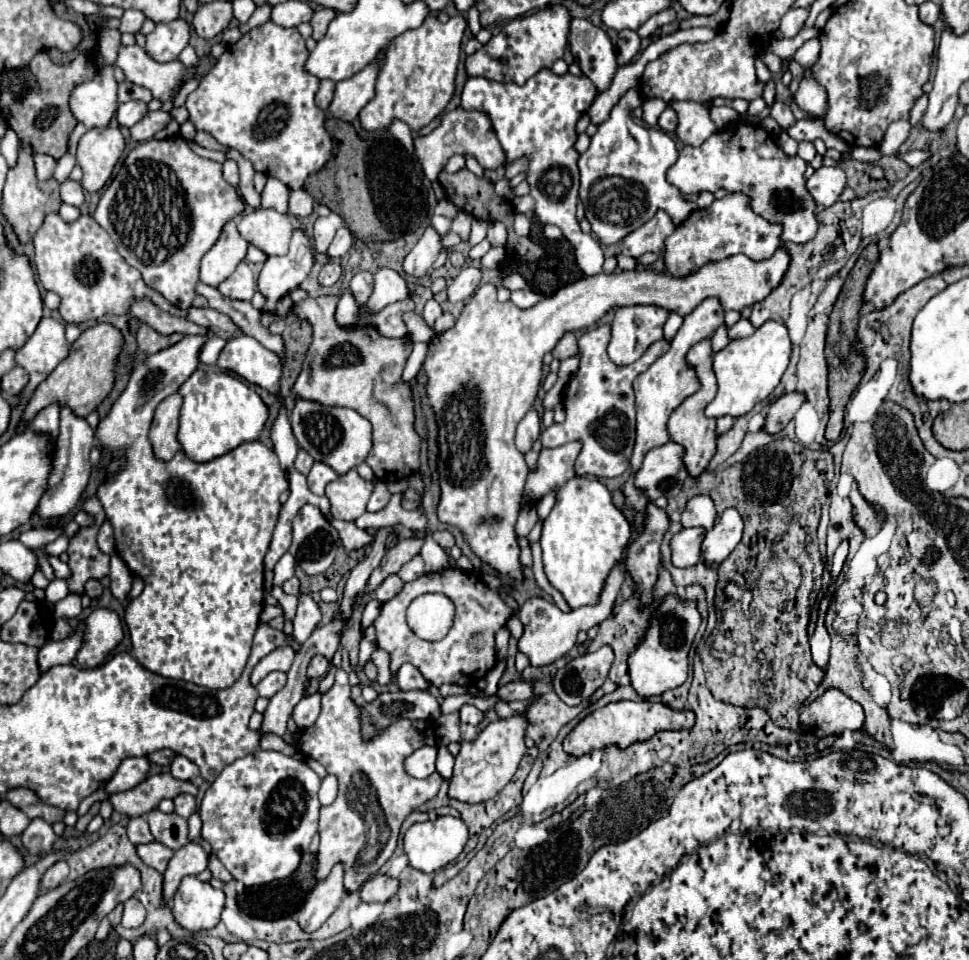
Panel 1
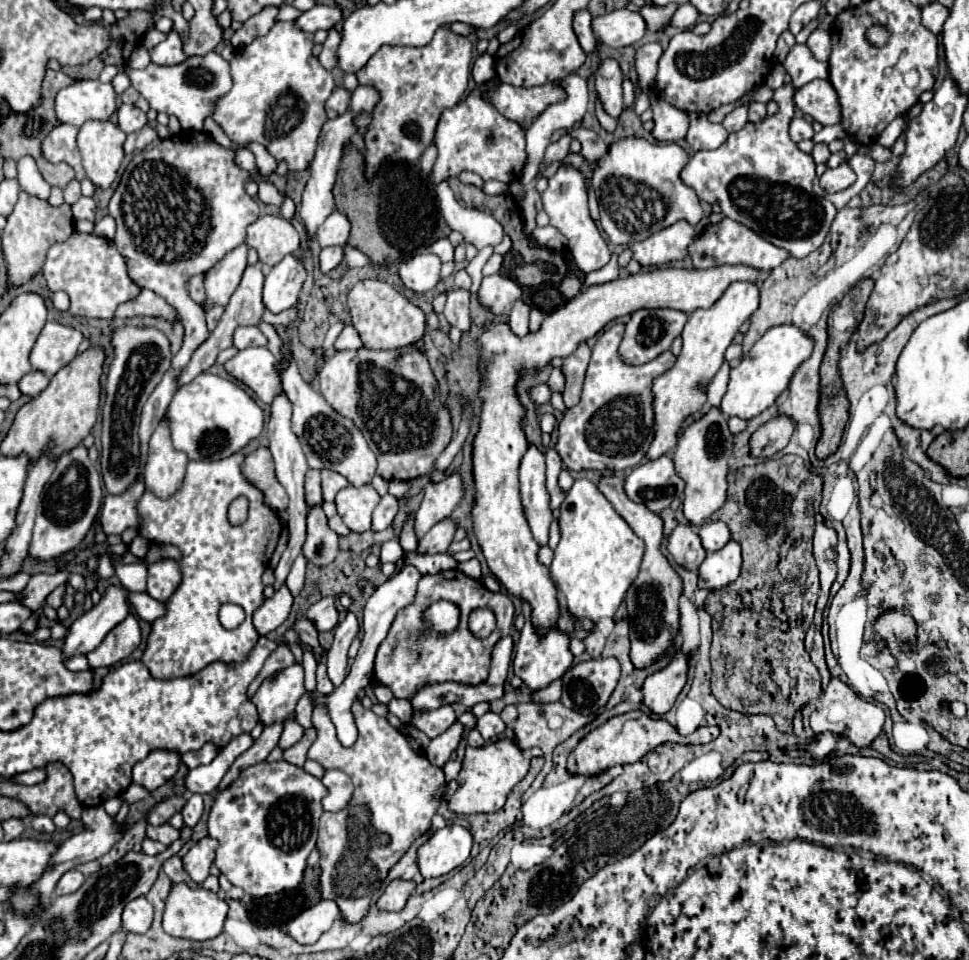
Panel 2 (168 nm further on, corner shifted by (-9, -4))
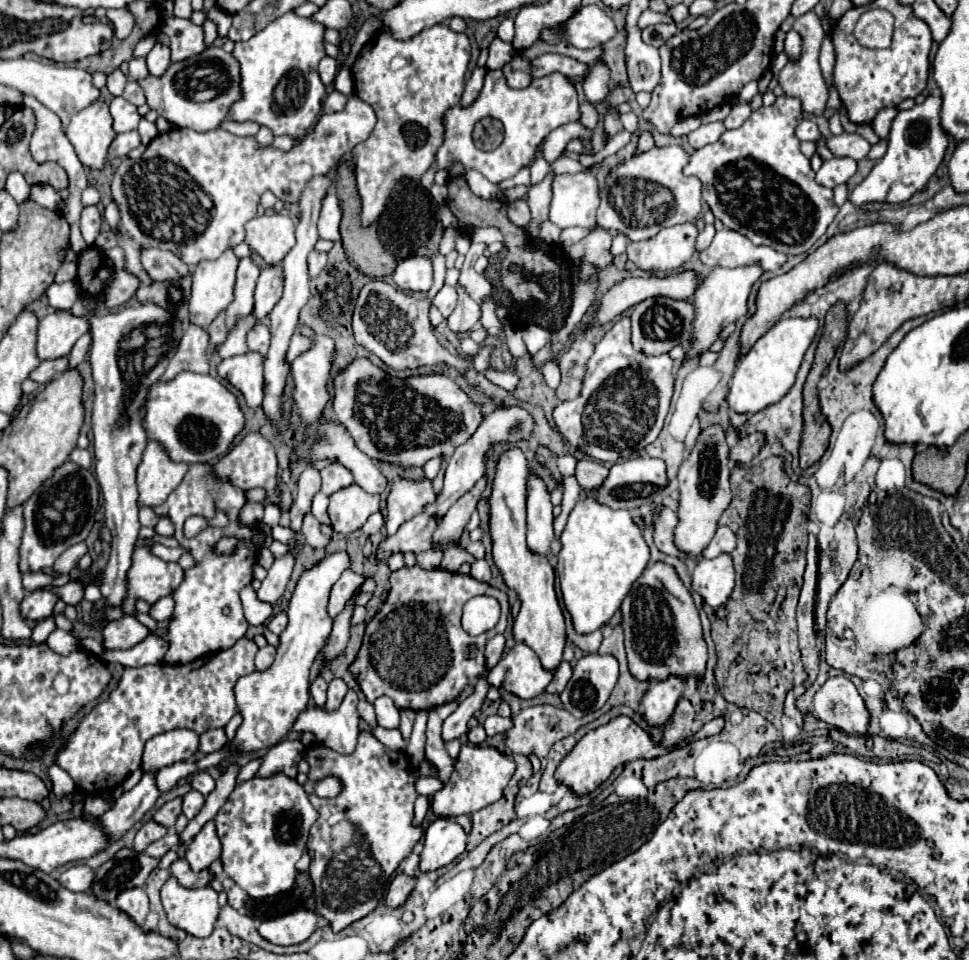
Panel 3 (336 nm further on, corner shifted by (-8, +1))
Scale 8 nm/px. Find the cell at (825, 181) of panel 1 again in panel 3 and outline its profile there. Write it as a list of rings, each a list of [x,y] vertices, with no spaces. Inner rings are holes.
[[[830,158],[816,172],[816,182],[826,188],[834,188],[838,184],[848,182],[848,178],[856,172],[856,160],[852,158]]]

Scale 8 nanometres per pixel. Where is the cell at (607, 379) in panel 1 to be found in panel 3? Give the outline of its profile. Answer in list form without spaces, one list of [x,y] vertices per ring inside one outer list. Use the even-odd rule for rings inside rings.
[[[622,316],[596,344],[592,358],[588,360],[588,372],[584,378],[584,386],[578,398],[560,402],[554,408],[554,422],[558,432],[564,436],[566,442],[582,450],[584,454],[600,460],[600,462],[618,462],[626,452],[638,454],[640,442],[646,438],[646,446],[652,444],[664,424],[668,414],[670,398],[674,392],[674,362],[668,354],[662,356],[646,356],[636,352],[630,344],[630,318]]]

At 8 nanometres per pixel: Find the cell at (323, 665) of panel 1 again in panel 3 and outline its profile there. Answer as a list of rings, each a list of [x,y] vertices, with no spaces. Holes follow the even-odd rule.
[[[318,676],[318,678],[312,682],[312,686],[310,686],[310,696],[312,696],[312,700],[314,700],[316,706],[324,706],[324,702],[326,702],[326,688],[328,688],[328,684],[324,682],[322,676]]]

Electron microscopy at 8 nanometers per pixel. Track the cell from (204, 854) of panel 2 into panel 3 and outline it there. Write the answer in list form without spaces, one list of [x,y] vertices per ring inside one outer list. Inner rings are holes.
[[[210,820],[190,842],[190,846],[186,850],[186,860],[194,872],[200,872],[218,858],[220,858],[220,840],[216,836],[214,820]]]

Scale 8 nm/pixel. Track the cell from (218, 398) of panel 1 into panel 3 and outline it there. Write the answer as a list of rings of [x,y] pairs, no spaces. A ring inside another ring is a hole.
[[[180,372],[172,380],[158,380],[148,388],[144,402],[144,430],[148,440],[164,446],[170,460],[196,464],[216,462],[244,428],[244,414],[234,398],[216,378],[196,372]]]

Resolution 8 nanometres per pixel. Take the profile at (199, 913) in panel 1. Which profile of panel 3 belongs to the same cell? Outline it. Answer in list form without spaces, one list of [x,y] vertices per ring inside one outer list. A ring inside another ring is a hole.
[[[170,876],[162,886],[162,904],[168,920],[176,928],[182,928],[198,938],[212,934],[220,912],[218,894],[212,886],[188,890],[180,886],[174,876]]]

